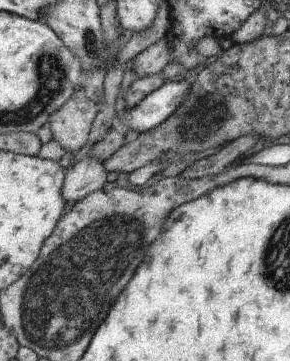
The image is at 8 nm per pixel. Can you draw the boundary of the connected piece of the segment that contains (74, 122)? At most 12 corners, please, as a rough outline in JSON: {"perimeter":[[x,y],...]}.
{"perimeter":[[78,95],[50,117],[68,156],[89,142],[99,108]]}

